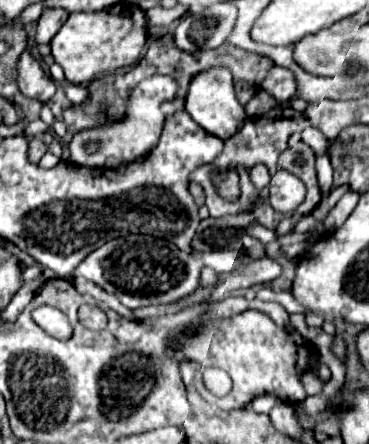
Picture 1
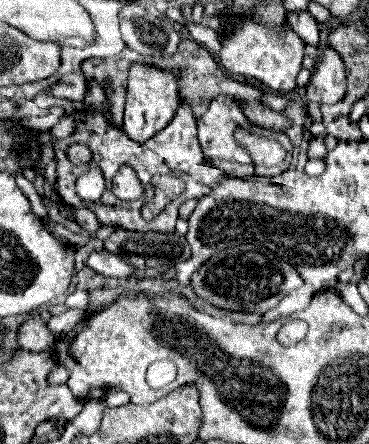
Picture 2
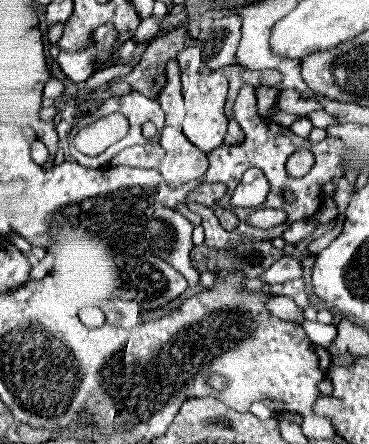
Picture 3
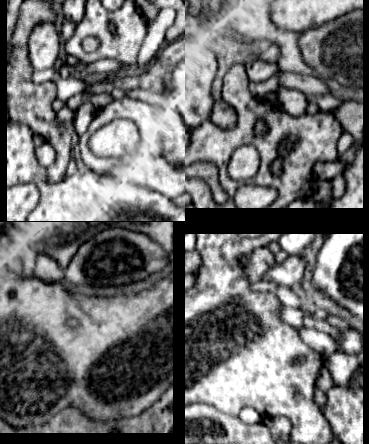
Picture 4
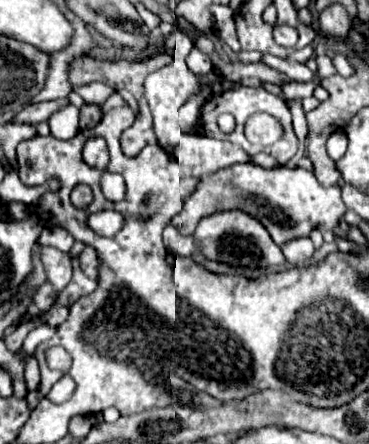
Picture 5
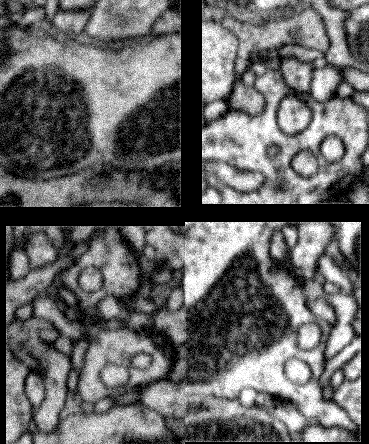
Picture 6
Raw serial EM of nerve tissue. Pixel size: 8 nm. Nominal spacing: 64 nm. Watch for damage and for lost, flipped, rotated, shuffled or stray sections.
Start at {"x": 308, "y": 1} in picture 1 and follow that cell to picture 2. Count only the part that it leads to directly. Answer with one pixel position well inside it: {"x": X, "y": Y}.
{"x": 44, "y": 11}

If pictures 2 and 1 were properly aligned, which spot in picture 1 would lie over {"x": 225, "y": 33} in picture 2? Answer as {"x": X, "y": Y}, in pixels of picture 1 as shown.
{"x": 135, "y": 26}

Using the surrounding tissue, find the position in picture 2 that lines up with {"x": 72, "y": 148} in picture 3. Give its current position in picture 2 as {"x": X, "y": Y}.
{"x": 286, "y": 158}

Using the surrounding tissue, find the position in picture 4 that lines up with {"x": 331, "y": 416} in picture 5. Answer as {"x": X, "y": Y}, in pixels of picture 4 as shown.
{"x": 18, "y": 427}

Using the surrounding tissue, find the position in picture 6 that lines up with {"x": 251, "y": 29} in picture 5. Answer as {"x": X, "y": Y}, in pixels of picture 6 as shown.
{"x": 122, "y": 272}

